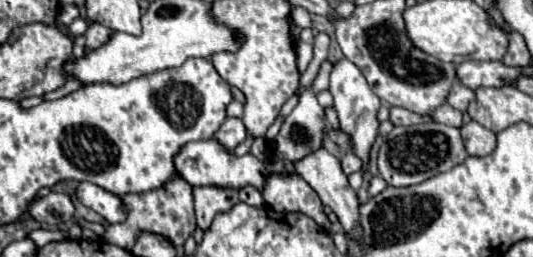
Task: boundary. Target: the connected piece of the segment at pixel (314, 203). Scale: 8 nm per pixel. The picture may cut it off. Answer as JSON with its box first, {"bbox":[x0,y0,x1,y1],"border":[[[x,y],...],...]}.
{"bbox":[262,176,330,230],"border":[[[268,176],[268,184],[262,192],[268,206],[272,206],[278,212],[300,212],[310,218],[314,218],[324,230],[330,228],[330,222],[326,214],[322,212],[322,202],[318,194],[308,186],[306,180],[300,176],[280,178],[280,176]]]}

